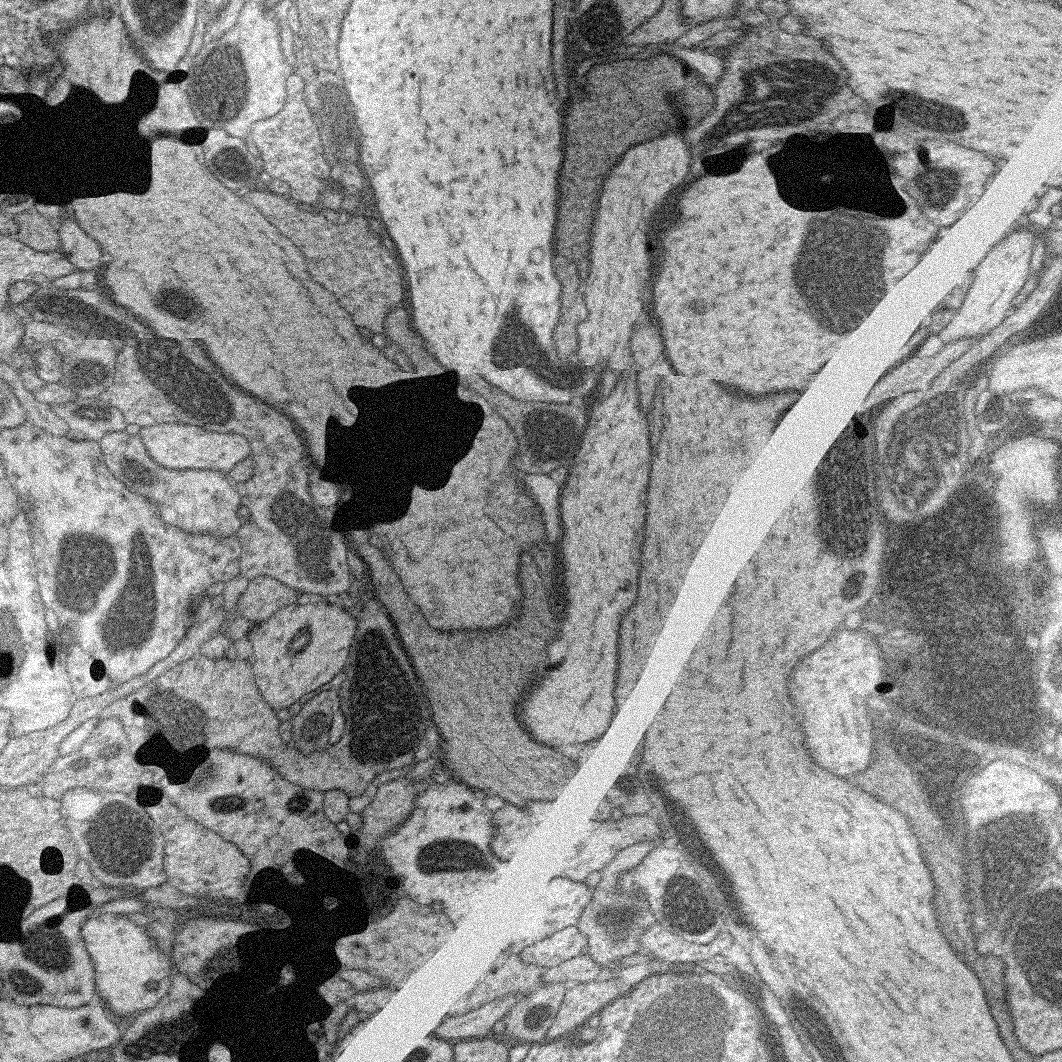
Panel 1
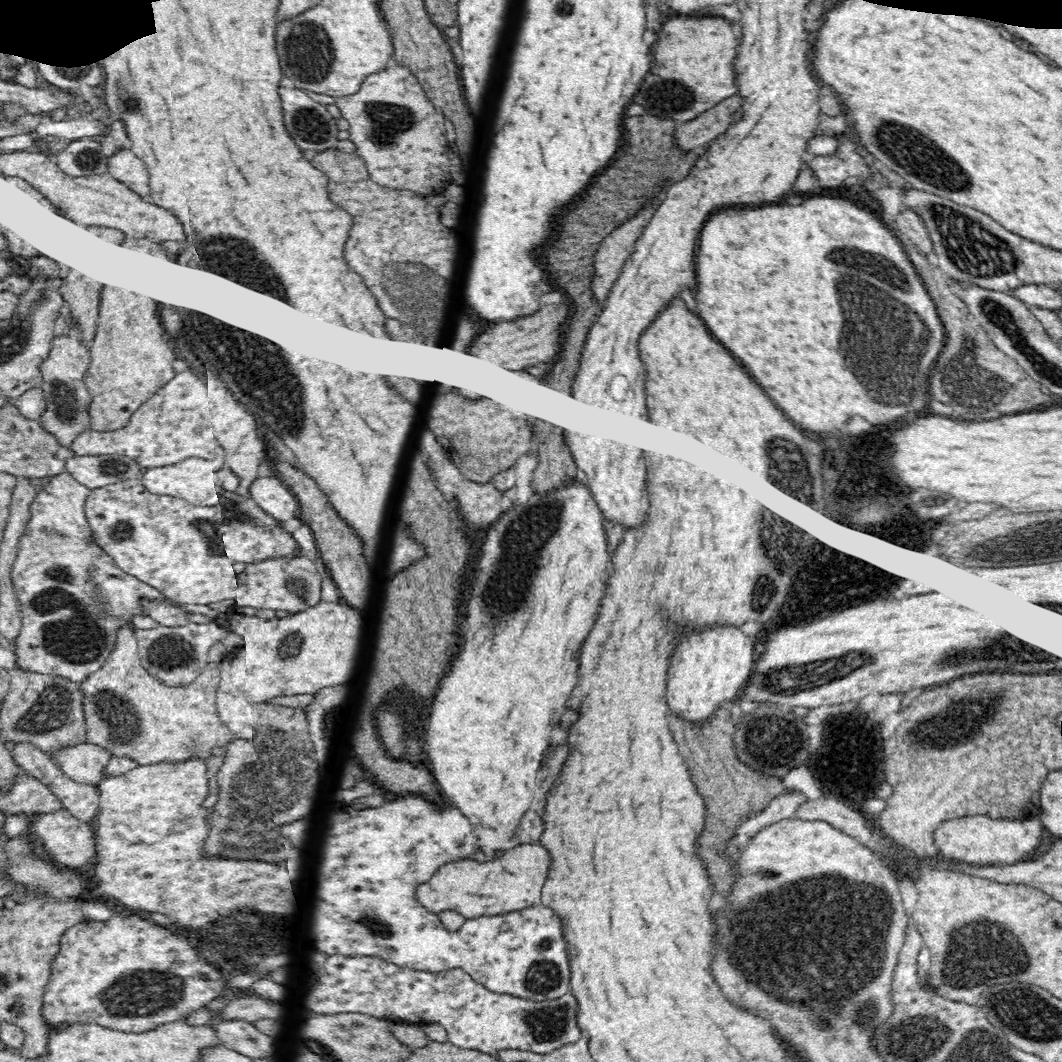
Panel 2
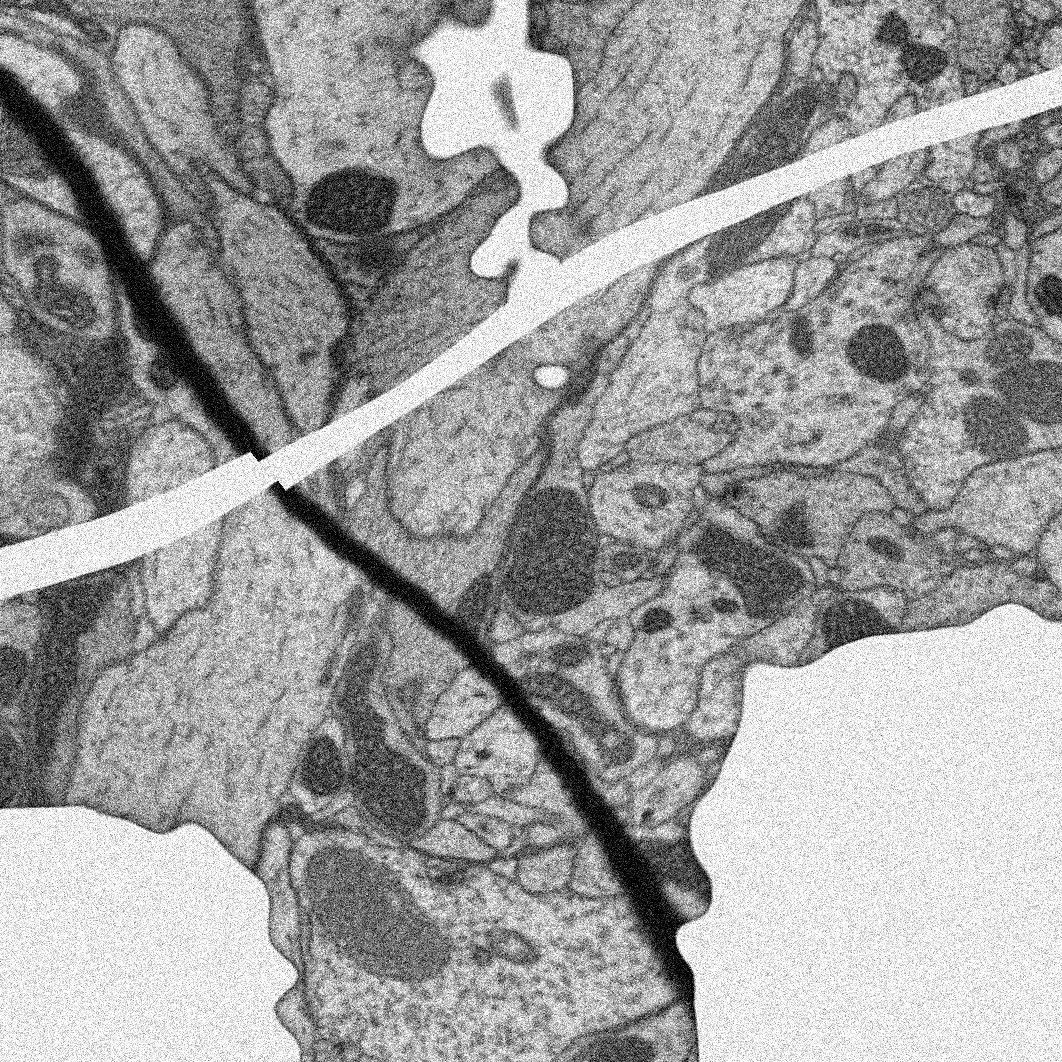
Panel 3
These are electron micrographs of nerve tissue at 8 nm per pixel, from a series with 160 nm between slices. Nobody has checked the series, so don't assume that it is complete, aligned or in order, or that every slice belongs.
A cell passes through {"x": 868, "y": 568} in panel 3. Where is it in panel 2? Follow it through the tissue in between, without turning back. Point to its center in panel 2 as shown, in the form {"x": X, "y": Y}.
{"x": 42, "y": 709}

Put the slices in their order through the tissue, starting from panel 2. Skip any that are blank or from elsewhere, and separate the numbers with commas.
2, 1, 3

